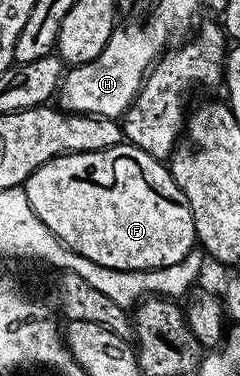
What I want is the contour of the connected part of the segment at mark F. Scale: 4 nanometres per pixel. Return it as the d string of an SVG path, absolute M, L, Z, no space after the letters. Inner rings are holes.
M120 141L114 147L106 147L100 151L68 151L66 155L58 155L45 165L41 165L30 177L27 178L25 190L29 197L29 205L33 205L33 213L52 231L55 236L68 247L76 251L81 257L96 262L97 265L107 266L115 270L155 270L161 266L177 265L196 246L195 226L193 225L193 213L191 206L187 204L187 198L181 193L181 189L173 181L170 170L160 160L154 159L149 153L145 153L139 147L131 143Z

